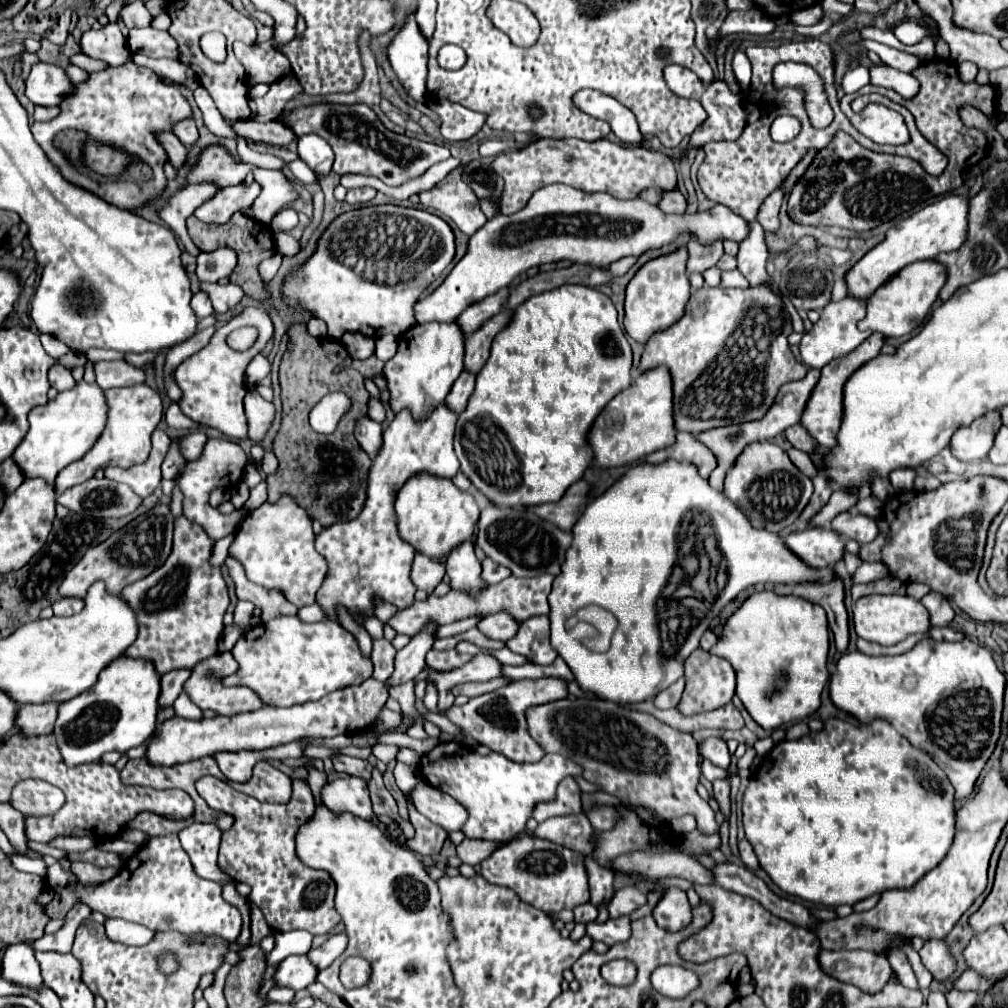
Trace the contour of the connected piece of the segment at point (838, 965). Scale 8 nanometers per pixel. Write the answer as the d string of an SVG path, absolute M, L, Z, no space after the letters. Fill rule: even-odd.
M820 951L818 963L826 975L830 975L842 983L854 985L854 987L862 989L864 993L880 991L888 983L890 973L892 973L888 959L884 955L876 955L872 951Z

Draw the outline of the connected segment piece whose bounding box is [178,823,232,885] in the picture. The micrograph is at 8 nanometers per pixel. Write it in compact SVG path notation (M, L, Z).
M192 823L178 833L182 849L188 853L194 871L216 883L232 881L218 869L218 845L220 845L222 831L212 823Z

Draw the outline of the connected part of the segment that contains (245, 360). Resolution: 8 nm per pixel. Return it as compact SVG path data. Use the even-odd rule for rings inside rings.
M246 309L242 315L234 317L226 325L218 327L214 337L210 339L210 343L204 349L200 349L198 353L194 353L192 357L188 357L186 361L182 361L182 365L174 373L176 383L182 391L182 397L178 401L182 413L198 423L210 425L212 429L220 431L226 437L232 437L232 439L248 437L244 405L242 405L242 399L248 393L244 373L246 373L246 367L252 361L252 357L264 349L264 345L272 337L272 331L274 331L272 321L264 309ZM240 327L256 327L258 329L258 341L254 341L254 345L246 351L234 351L226 343L226 337L234 329L240 329Z

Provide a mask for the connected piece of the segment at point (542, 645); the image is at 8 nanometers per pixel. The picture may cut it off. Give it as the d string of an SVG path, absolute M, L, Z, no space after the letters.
M536 615L526 619L518 633L506 641L506 647L514 653L526 655L530 663L542 663L548 665L556 659L558 653L554 653L554 647L550 645L550 633L548 633L548 617Z

